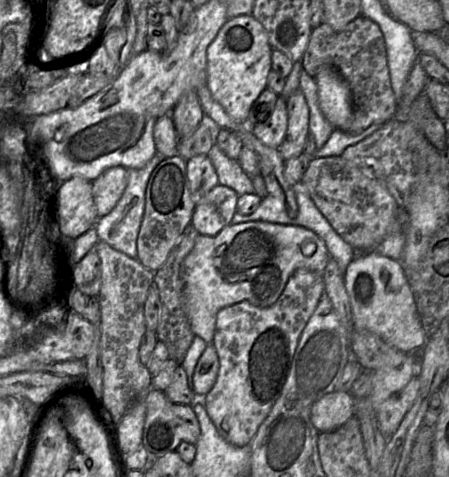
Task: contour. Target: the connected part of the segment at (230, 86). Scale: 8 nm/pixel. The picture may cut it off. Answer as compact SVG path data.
M251 14L229 19L220 29L207 49L207 85L215 101L237 122L248 123L250 110L261 92L267 88L268 75L272 70L272 47L263 25Z

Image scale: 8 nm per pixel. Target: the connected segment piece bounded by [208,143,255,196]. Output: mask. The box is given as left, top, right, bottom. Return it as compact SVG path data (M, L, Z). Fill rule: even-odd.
M213 144L208 153L219 179L219 184L233 189L239 196L255 193L252 178L242 169L238 160L229 158Z

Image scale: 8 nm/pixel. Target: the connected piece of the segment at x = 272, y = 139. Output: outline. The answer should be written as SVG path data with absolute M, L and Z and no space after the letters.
M279 96L272 111L263 123L253 127L253 133L265 145L278 149L282 144L288 125L286 99Z

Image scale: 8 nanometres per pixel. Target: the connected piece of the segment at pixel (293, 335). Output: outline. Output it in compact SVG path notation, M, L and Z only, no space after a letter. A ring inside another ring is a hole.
M299 268L271 306L262 308L244 300L218 311L211 344L219 357L219 371L214 386L205 395L205 408L229 443L250 445L282 392L301 334L324 292L322 273Z

